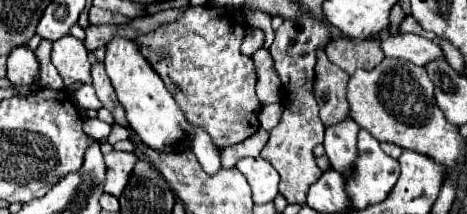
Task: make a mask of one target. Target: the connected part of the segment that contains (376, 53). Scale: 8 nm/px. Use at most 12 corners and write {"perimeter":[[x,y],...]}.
{"perimeter":[[336,38],[326,56],[344,72],[382,62],[380,40]]}

